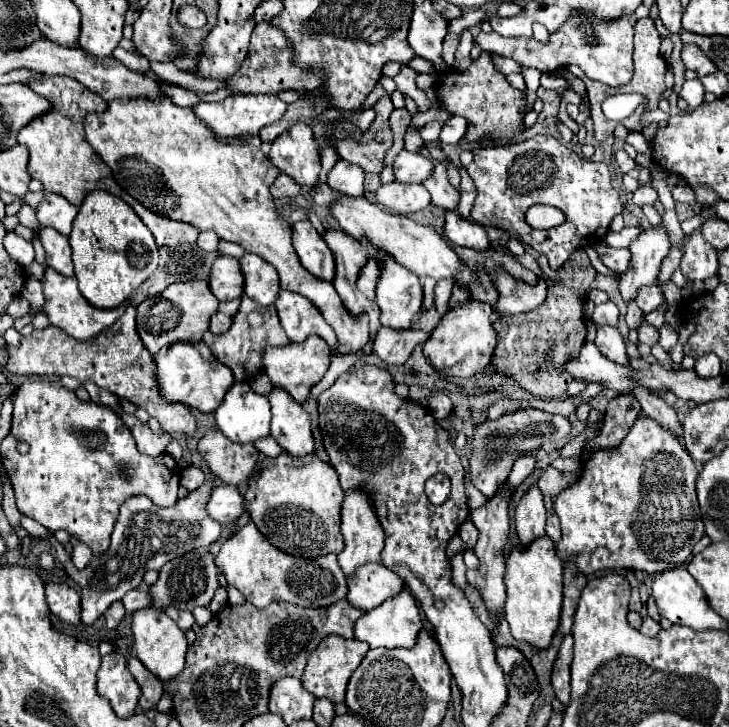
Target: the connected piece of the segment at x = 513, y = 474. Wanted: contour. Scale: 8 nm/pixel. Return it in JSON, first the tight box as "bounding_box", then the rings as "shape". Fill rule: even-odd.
{"bounding_box":[507,455,536,489],"shape":[[[521,455],[513,464],[512,470],[507,478],[507,483],[512,489],[520,485],[535,468],[536,459],[533,456]]]}

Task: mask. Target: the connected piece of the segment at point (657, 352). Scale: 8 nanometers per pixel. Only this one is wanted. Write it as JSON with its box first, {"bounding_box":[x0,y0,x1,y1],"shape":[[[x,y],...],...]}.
{"bounding_box":[651,343,681,369],"shape":[[[655,343],[655,345],[651,347],[651,355],[653,355],[657,361],[661,361],[663,365],[669,365],[671,369],[681,369],[681,367],[677,367],[677,365],[673,365],[673,363],[669,361],[669,355],[667,355],[667,351],[661,347],[661,343]]]}

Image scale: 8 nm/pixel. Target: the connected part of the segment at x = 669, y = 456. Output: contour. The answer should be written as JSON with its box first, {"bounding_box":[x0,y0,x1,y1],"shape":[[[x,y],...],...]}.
{"bounding_box":[555,415,705,575],"shape":[[[639,415],[621,445],[611,449],[597,449],[581,463],[577,483],[565,487],[555,499],[555,513],[561,521],[561,541],[555,545],[563,563],[573,561],[583,575],[613,569],[639,569],[645,573],[661,573],[665,569],[681,567],[695,543],[705,535],[699,501],[695,493],[697,467],[685,447],[665,427],[653,419]]]}

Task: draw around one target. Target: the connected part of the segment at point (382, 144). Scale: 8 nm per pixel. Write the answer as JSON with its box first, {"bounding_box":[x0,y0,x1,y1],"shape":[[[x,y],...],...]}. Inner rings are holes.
{"bounding_box":[337,95,393,173],"shape":[[[383,95],[377,99],[377,103],[371,107],[377,117],[371,123],[371,127],[357,139],[355,135],[337,135],[337,153],[341,159],[355,163],[365,169],[365,173],[381,173],[385,163],[385,153],[393,145],[393,131],[389,127],[389,115],[393,113],[393,103],[389,95]]]}

